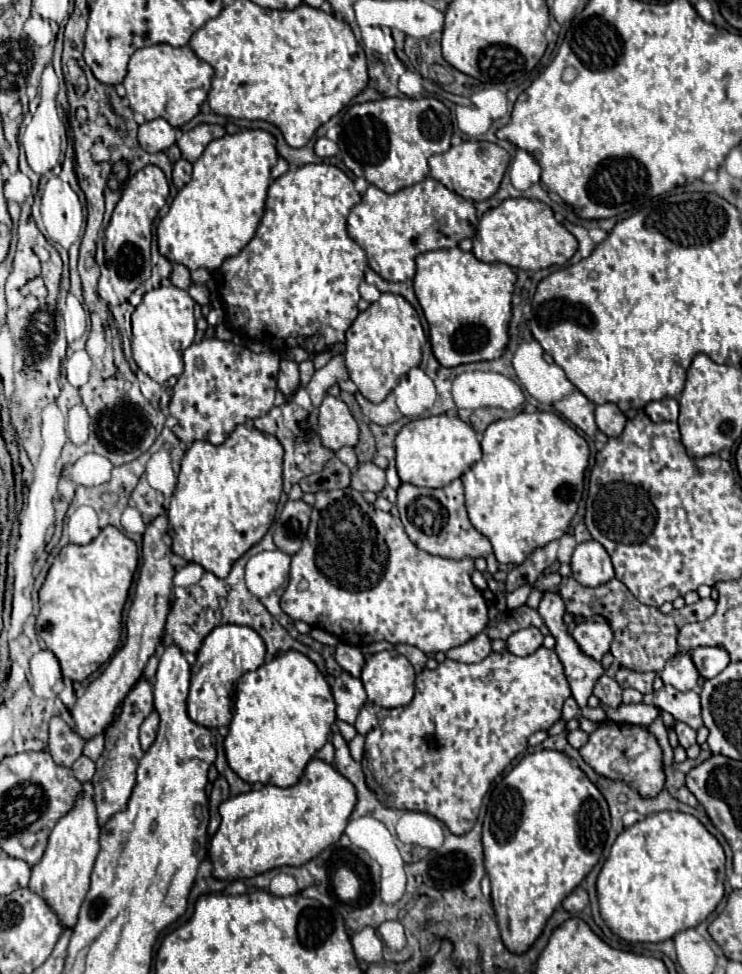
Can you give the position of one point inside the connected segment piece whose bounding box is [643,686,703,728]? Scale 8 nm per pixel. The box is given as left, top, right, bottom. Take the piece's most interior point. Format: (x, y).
(684, 706)

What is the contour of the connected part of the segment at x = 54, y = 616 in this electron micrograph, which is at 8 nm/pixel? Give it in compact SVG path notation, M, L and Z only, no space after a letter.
M105 526L87 546L67 544L39 590L41 612L35 630L57 656L63 676L83 682L111 660L121 642L121 614L138 568L137 545L115 526Z

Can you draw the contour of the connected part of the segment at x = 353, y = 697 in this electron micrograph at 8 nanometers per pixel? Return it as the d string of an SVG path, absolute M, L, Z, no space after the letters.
M341 672L339 676L333 678L331 690L337 704L337 718L343 722L355 724L355 718L367 700L361 680L353 678L349 672Z

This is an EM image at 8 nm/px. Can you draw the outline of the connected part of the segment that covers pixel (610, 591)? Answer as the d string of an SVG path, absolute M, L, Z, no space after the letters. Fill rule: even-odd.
M567 576L559 584L559 594L565 602L565 610L571 616L585 616L585 618L603 616L609 622L609 626L613 628L613 634L615 634L611 654L615 656L615 660L619 662L621 668L627 668L633 672L661 672L665 662L669 658L673 658L673 654L677 654L677 650L679 650L679 646L677 646L679 628L687 622L707 620L717 610L717 602L711 598L705 598L705 600L695 602L693 606L683 606L681 610L663 614L659 608L641 604L629 592L629 588L617 578L605 582L597 588L587 588L587 586L581 586L573 576Z

